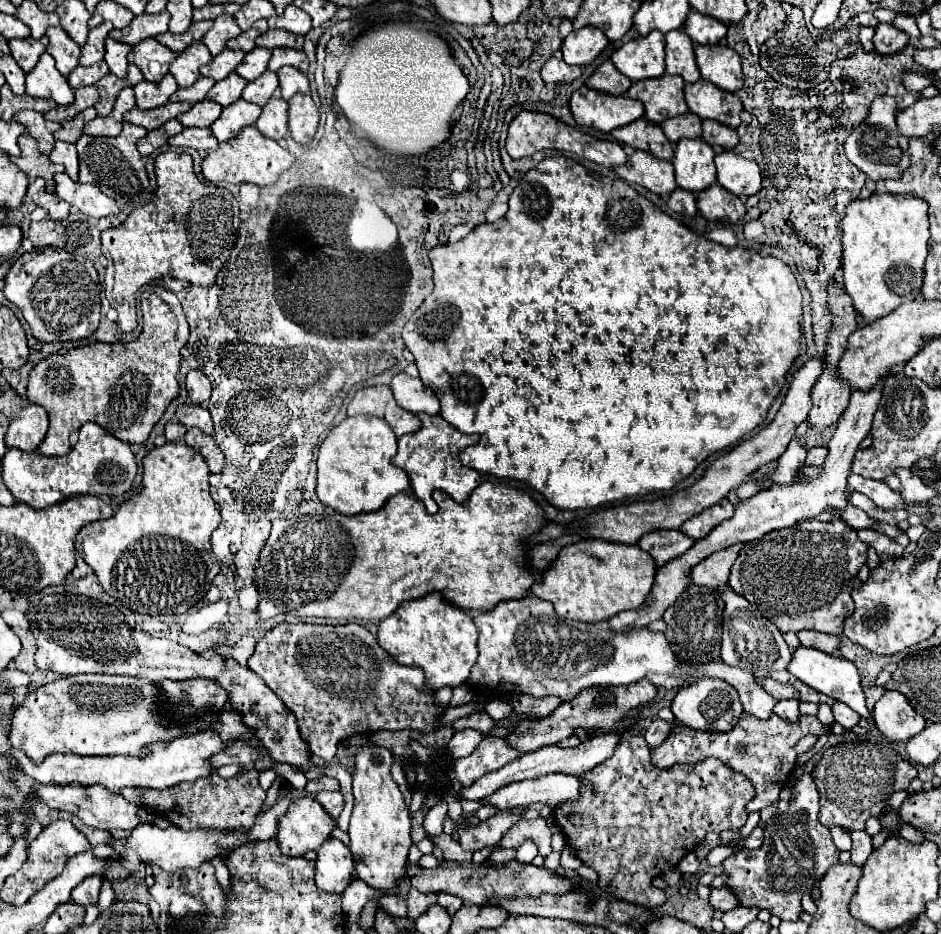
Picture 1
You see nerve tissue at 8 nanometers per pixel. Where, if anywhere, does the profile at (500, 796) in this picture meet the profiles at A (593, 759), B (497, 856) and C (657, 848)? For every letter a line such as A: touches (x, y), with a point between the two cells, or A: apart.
A: touches (532, 779)
B: apart
C: touches (579, 794)

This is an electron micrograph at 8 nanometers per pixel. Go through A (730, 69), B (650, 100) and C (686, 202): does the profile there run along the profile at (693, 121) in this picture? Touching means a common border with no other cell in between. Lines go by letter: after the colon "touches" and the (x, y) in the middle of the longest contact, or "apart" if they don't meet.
A: apart
B: touches (674, 116)
C: apart

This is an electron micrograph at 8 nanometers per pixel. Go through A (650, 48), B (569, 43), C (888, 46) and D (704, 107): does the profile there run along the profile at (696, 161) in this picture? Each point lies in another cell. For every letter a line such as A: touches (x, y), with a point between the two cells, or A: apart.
A: apart
B: apart
C: apart
D: apart

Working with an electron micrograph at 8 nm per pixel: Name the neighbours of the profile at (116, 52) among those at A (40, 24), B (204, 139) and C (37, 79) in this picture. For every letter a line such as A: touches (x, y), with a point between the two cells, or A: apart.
A: apart
B: apart
C: apart

